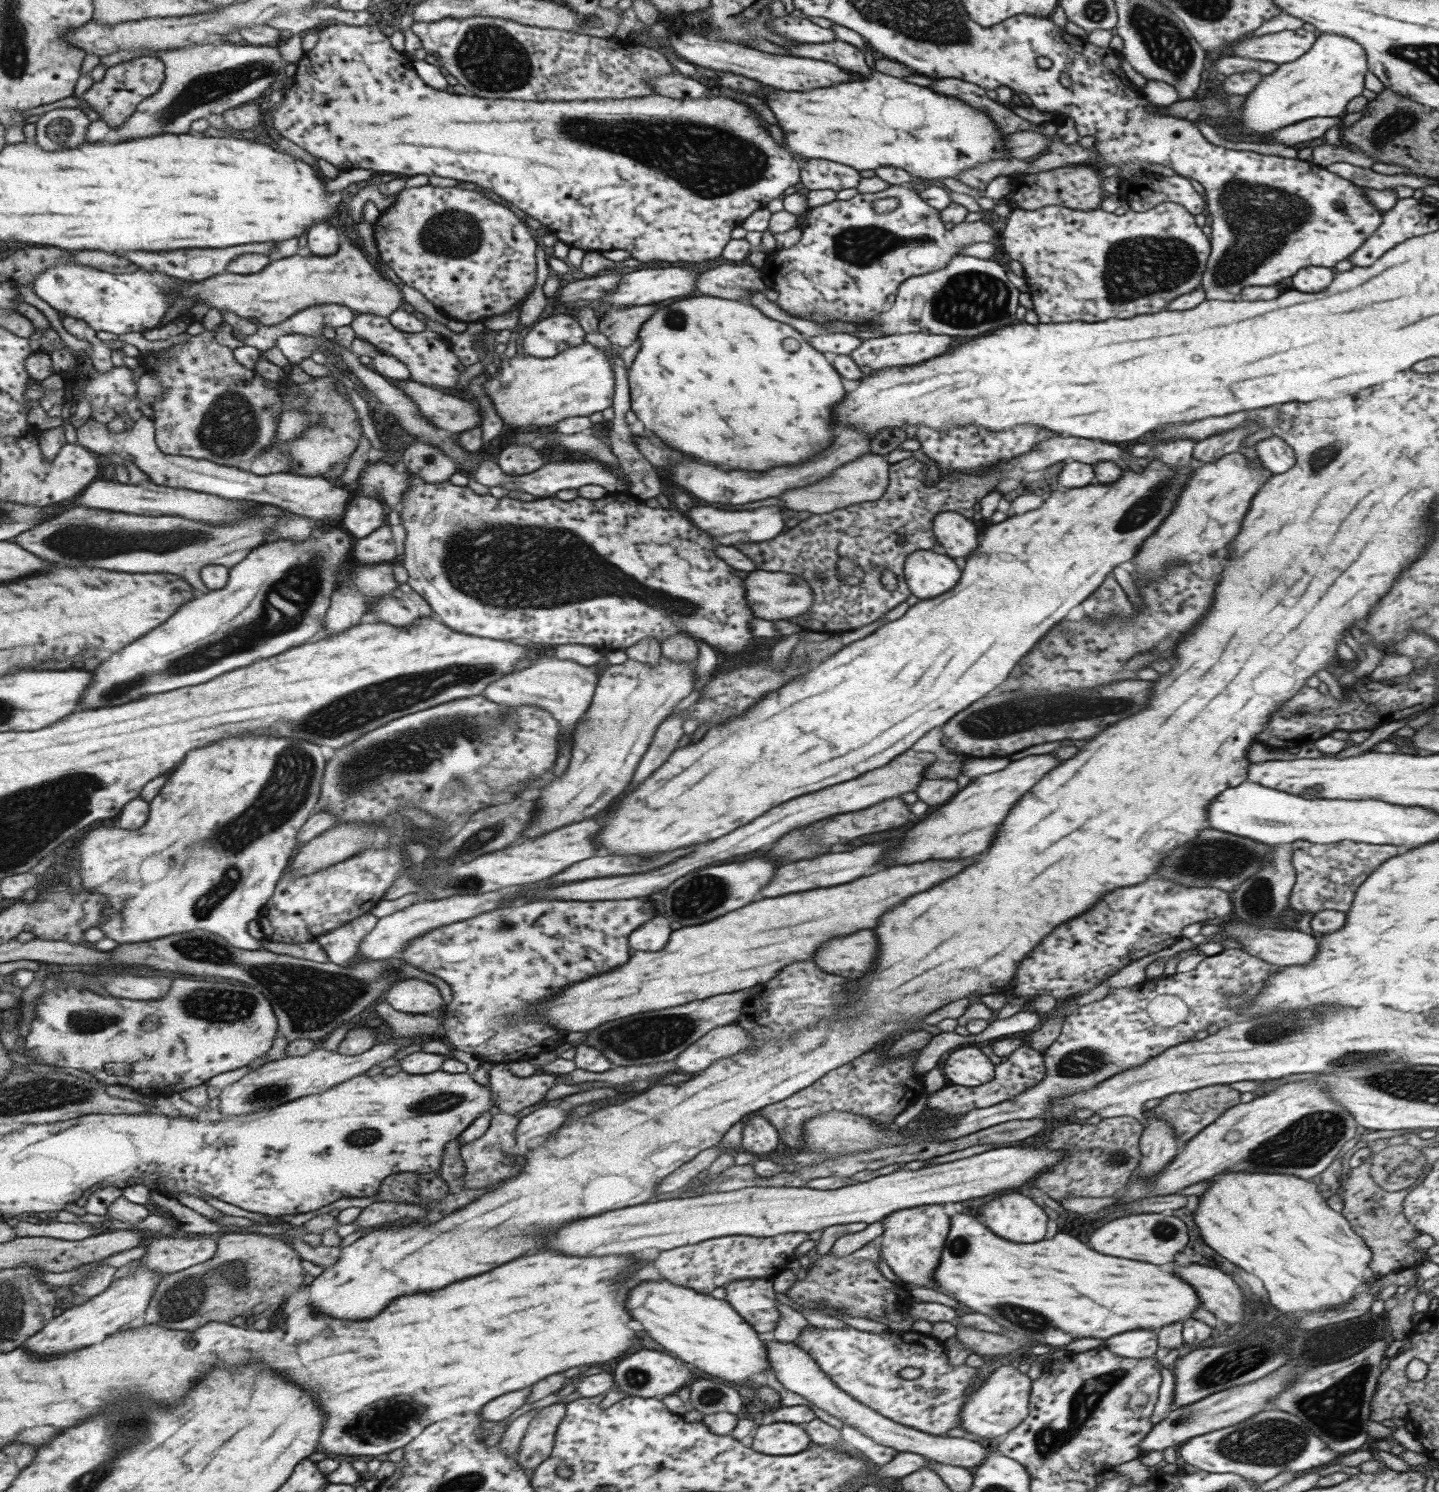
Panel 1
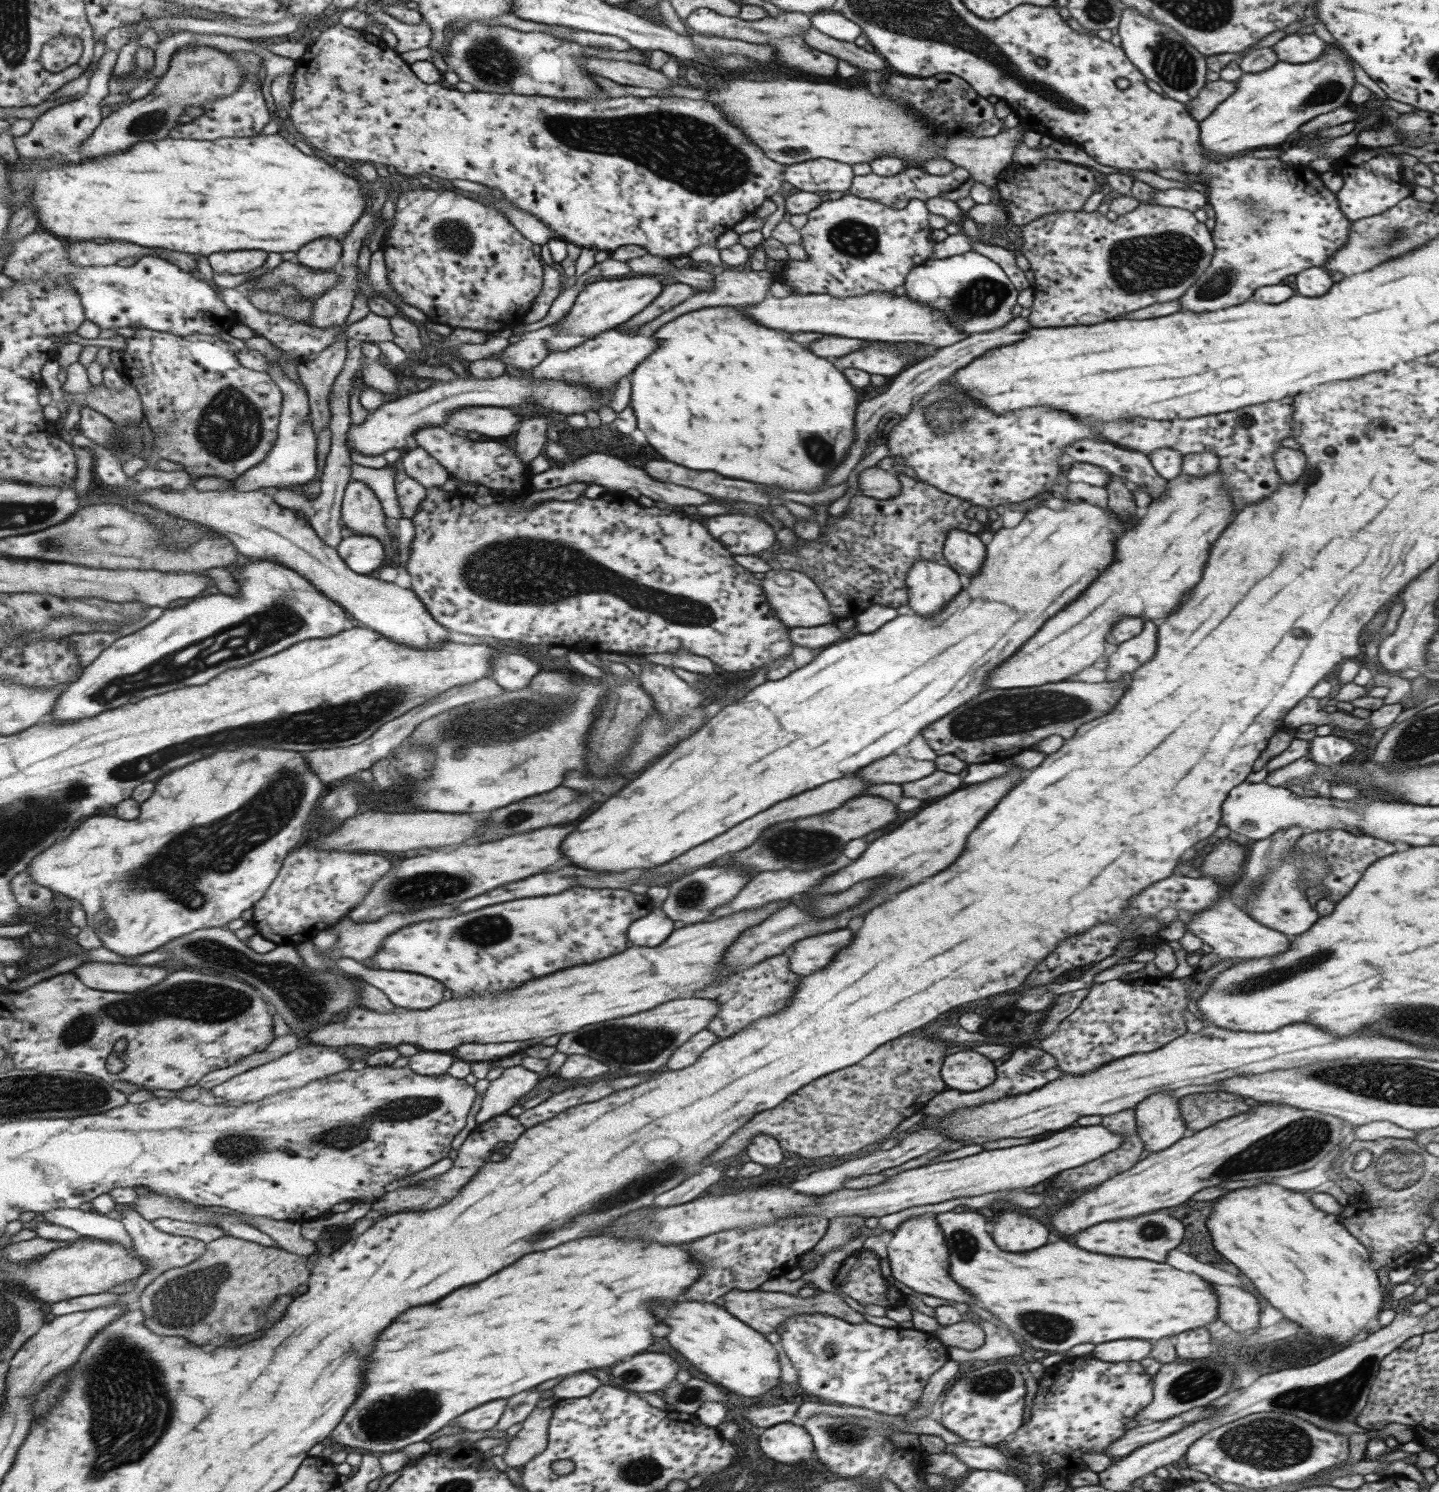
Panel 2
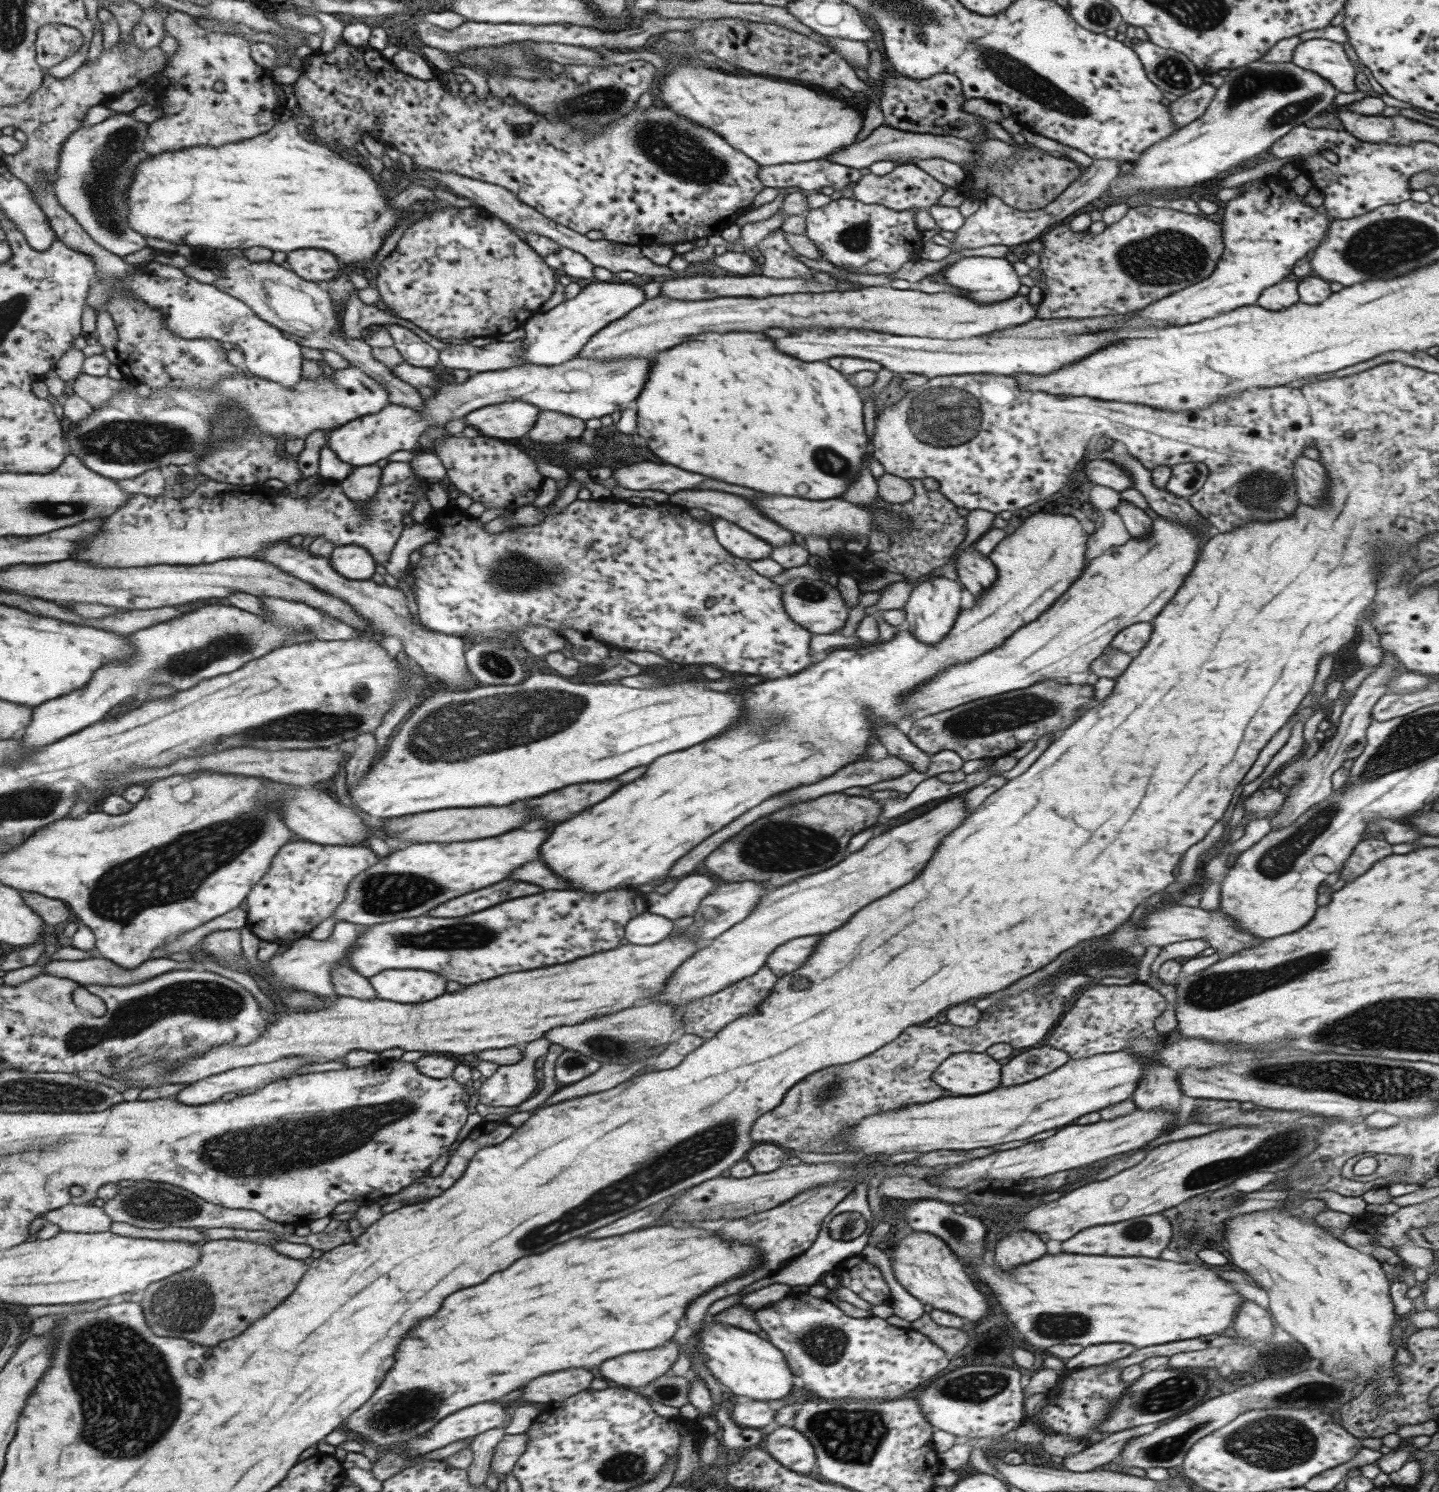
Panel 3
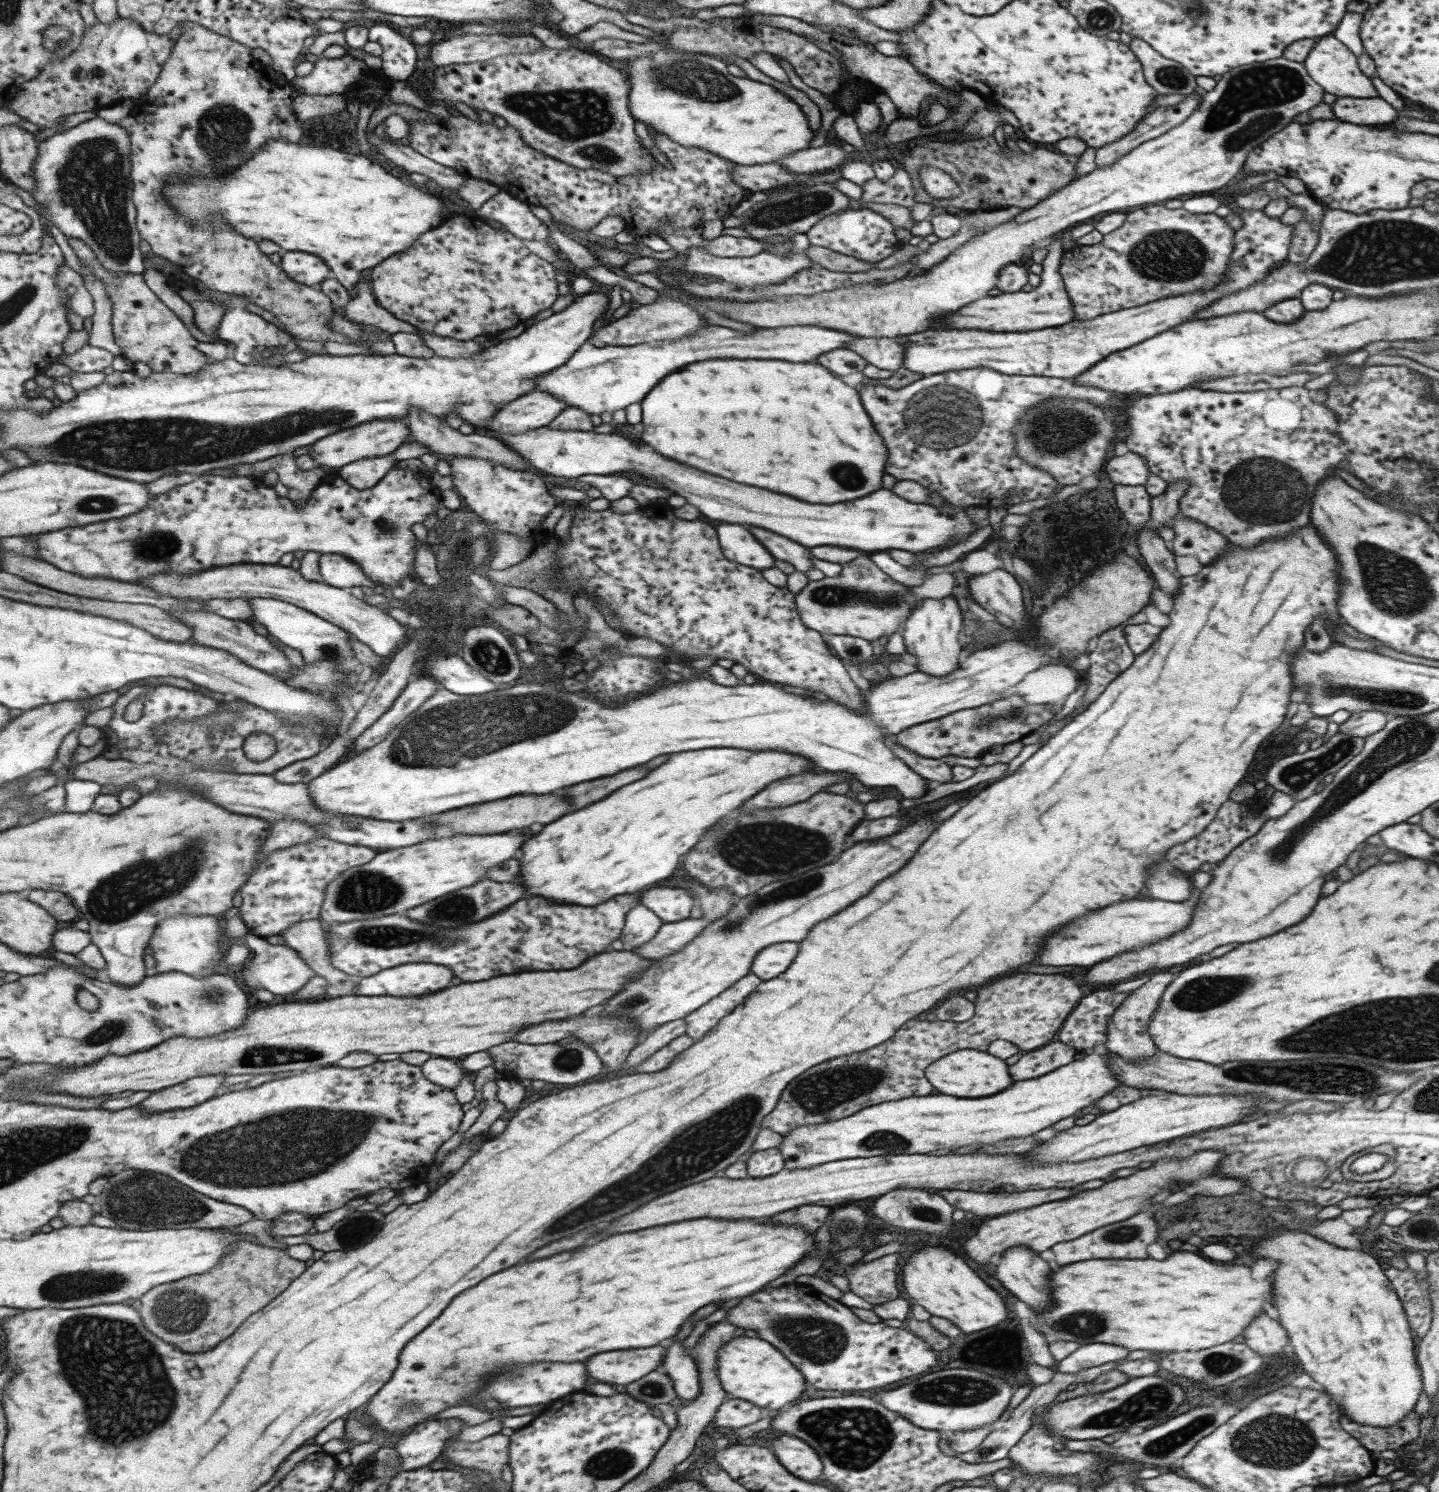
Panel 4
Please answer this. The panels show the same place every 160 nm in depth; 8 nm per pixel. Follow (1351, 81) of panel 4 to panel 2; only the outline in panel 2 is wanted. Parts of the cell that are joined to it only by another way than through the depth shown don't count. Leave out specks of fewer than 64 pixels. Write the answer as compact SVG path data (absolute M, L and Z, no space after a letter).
M1289 33L1272 45L1279 62L1303 64L1318 59L1327 44L1313 33Z

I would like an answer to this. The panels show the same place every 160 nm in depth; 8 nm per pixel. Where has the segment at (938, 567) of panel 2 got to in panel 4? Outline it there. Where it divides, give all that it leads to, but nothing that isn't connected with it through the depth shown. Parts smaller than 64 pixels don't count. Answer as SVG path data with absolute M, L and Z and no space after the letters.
M952 595L940 599L924 598L911 609L903 624L905 653L916 658L917 672L931 675L933 678L945 678L953 670L957 670L962 658L962 649L957 641L957 632L961 628L963 616Z

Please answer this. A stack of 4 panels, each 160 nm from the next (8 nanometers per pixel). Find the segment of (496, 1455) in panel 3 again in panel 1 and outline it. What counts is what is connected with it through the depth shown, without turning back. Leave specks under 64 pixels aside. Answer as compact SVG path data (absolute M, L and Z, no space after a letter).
M557 1402L543 1407L529 1421L520 1440L516 1463L531 1471L550 1455L558 1424L565 1415L565 1403Z

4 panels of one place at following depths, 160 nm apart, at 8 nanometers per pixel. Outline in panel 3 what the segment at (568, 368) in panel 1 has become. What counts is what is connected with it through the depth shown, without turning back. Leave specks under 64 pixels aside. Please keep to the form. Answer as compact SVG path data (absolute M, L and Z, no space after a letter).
M870 286L843 292L793 293L786 295L753 297L719 297L702 301L683 301L659 294L645 299L639 307L621 318L609 322L598 330L582 346L576 356L597 360L617 360L649 356L653 352L671 348L683 342L685 334L699 332L761 332L766 328L856 328L873 330L895 336L919 336L921 338L981 337L993 331L1008 329L1037 319L1040 293L1023 297L1016 293L1013 298L1001 302L973 302L961 295L946 292L923 293L918 290L899 290L889 286Z

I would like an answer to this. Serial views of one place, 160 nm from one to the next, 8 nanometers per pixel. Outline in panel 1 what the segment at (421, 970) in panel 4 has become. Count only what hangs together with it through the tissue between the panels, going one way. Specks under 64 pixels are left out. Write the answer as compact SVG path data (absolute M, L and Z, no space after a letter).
M407 978L396 982L384 998L393 1008L409 1014L427 1014L441 1006L437 986L421 978Z

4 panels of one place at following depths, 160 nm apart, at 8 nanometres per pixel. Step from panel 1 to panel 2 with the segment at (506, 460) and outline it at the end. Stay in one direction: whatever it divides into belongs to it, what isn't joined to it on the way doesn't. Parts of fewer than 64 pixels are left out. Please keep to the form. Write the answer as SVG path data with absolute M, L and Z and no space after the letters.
M543 417L531 418L531 420L523 420L519 424L519 430L515 434L515 446L513 452L517 454L517 458L527 466L535 456L539 456L539 452L543 450L543 444L547 442L545 438L545 430L547 430L547 419Z

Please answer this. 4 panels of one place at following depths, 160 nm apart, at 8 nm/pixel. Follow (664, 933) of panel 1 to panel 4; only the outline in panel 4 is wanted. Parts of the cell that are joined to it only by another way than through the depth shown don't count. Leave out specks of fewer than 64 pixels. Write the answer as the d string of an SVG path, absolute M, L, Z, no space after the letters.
M641 904L631 908L625 914L625 926L619 936L619 940L623 942L623 950L630 950L651 940L656 935L655 932L659 931L662 923L662 920L659 920L651 910L643 908Z

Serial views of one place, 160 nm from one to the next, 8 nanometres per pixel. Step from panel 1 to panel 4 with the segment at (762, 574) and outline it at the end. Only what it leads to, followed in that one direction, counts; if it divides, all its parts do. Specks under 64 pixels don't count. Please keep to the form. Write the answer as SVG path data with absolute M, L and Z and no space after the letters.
M855 558L841 565L842 569L837 577L807 581L807 584L794 594L794 605L801 622L822 636L854 636L864 638L870 643L881 636L887 638L896 632L899 618L906 618L922 599L911 586L892 581L876 566L873 566L871 572L867 566L871 568L871 564L867 564L865 560Z

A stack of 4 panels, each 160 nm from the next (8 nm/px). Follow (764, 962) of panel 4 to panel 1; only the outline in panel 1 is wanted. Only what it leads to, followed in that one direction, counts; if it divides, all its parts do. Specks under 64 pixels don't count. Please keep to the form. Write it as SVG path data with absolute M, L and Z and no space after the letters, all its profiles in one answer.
M859 930L843 938L833 938L819 946L813 962L831 974L857 978L865 974L877 956L877 938L871 930Z

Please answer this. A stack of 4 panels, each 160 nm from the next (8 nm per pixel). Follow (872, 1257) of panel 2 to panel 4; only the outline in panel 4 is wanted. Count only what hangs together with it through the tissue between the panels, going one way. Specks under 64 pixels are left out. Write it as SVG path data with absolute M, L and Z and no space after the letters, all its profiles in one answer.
M887 1254L877 1260L853 1266L847 1272L849 1290L872 1305L897 1298L897 1260L897 1254Z

